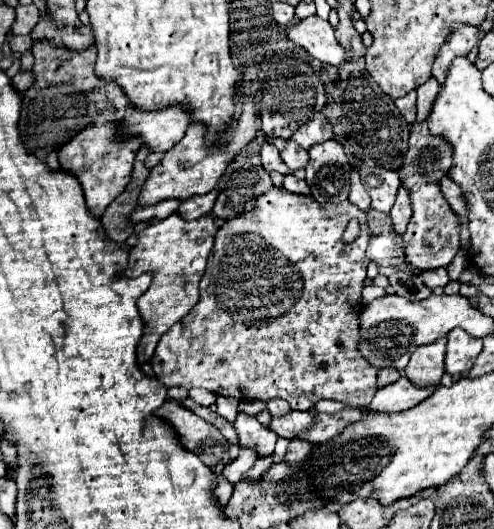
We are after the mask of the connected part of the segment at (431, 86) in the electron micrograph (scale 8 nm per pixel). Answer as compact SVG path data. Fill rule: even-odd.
M430 77L426 83L422 83L418 89L418 121L426 119L428 113L432 111L432 103L438 95L438 81L434 77Z

